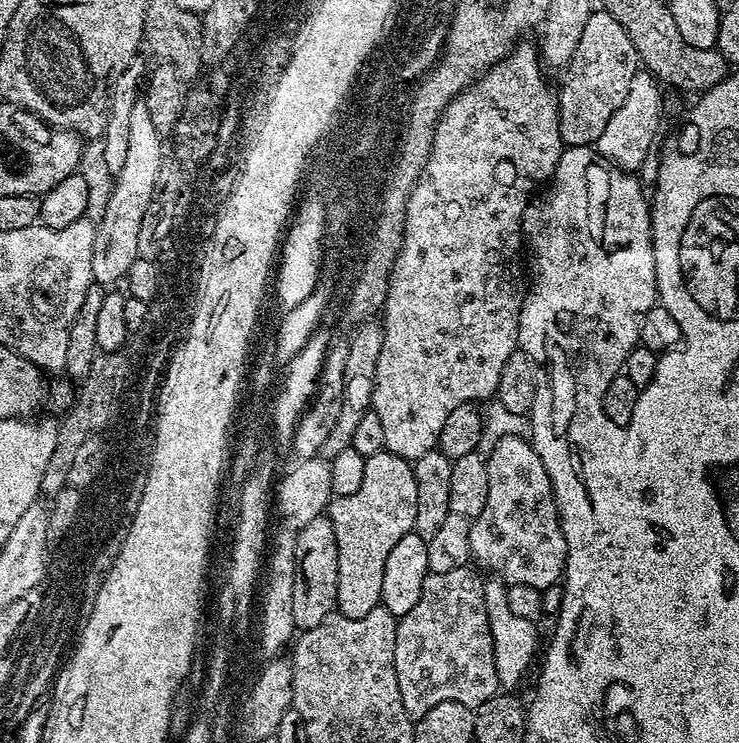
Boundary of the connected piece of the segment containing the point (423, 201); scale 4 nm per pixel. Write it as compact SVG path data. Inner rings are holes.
M525 43L516 44L508 56L477 77L471 85L457 94L445 106L445 110L433 130L432 152L429 154L424 172L409 194L403 222L404 237L400 252L393 264L389 278L388 296L385 298L382 309L384 337L382 338L382 352L378 354L378 368L372 387L371 411L376 412L378 419L382 422L382 431L386 434L385 445L438 445L438 434L442 434L442 422L446 422L450 410L454 410L454 406L476 404L481 402L480 400L484 400L483 402L491 401L496 394L502 366L506 366L506 358L510 358L510 354L517 351L518 318L526 291L525 277L524 280L520 277L520 244L522 248L524 211L527 210L530 197L533 195L533 193L531 194L532 187L535 184L542 183L541 185L543 185L545 182L551 181L552 173L555 172L560 156L566 147L560 133L560 105L557 93L553 89L551 92L547 82L544 81L545 69L542 67L542 56L537 45Z

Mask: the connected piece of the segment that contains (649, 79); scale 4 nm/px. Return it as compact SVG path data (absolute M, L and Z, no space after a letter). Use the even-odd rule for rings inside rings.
M636 71L630 82L630 90L626 90L626 99L623 100L622 106L614 110L606 130L602 130L595 142L595 149L620 169L636 170L634 168L642 167L656 135L660 132L660 111L664 108L664 96L660 93L660 88L662 89L661 81L651 72Z

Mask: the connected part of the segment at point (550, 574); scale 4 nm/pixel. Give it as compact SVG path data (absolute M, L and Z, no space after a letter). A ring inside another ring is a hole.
M523 435L502 438L486 459L490 494L486 494L486 506L482 506L482 514L478 514L470 523L471 559L477 569L490 572L488 574L506 585L525 584L541 590L549 588L563 577L568 547L560 529L560 513L556 510L556 499L546 466L542 466L542 458L538 458L535 448Z

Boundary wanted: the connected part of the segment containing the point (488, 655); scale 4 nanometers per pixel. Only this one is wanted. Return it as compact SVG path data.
M465 566L458 570L446 570L446 574L428 573L422 582L422 594L410 614L399 617L394 642L394 670L398 674L398 694L402 694L402 706L413 718L425 716L438 702L462 702L473 710L500 688L494 668L494 646L491 642L490 622L483 605L485 581L475 567Z

